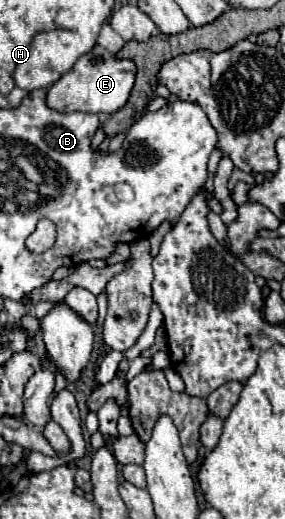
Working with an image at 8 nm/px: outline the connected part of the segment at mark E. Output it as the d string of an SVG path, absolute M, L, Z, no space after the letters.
M95 45L93 51L83 55L75 67L53 83L47 91L47 105L55 111L85 111L85 113L115 113L119 111L133 89L137 75L137 65L131 59L119 59L115 53L109 53L101 45Z

